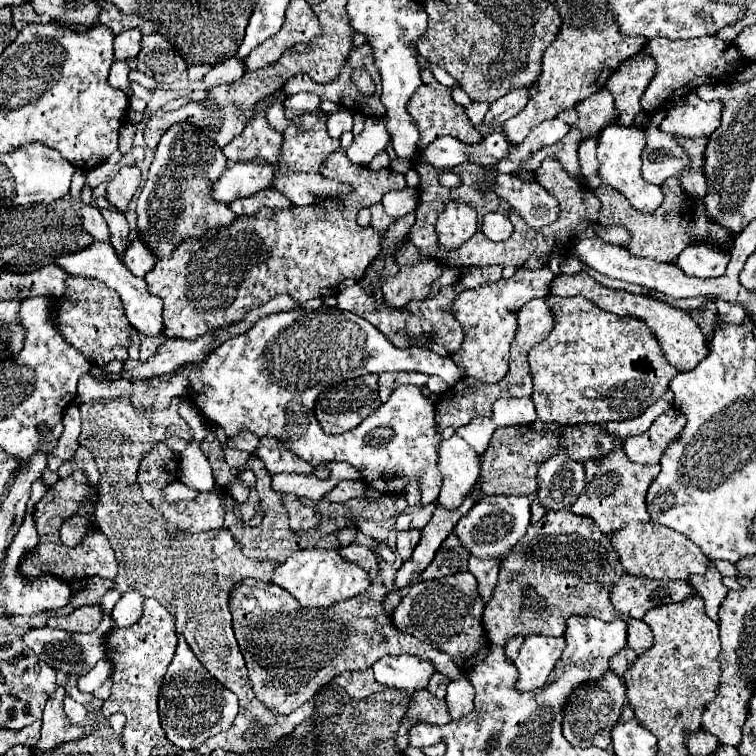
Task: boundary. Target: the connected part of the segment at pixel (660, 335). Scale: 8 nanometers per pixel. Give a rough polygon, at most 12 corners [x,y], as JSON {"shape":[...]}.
{"shape":[[588,271],[556,275],[552,295],[644,319],[678,373],[706,355],[692,317],[658,299],[610,289]]}

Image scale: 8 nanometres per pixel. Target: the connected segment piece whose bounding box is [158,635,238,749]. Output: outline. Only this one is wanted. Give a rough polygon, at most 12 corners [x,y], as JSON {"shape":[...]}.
{"shape":[[184,635],[160,689],[170,743],[198,749],[226,731],[238,697]]}

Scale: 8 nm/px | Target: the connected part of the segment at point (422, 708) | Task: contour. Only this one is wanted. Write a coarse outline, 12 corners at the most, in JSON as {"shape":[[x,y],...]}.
{"shape":[[426,689],[414,693],[396,745],[408,747],[408,729],[416,723],[450,723],[448,705]]}

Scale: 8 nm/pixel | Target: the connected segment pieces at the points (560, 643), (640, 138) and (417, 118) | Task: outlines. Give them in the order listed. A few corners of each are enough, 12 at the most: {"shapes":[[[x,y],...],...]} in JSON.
{"shapes":[[[526,637],[514,665],[518,691],[546,683],[564,637]],[[606,127],[598,137],[598,175],[636,211],[664,201],[644,181],[644,129]],[[428,69],[408,101],[420,131],[416,151],[452,135],[466,145],[482,139],[464,107]]]}

